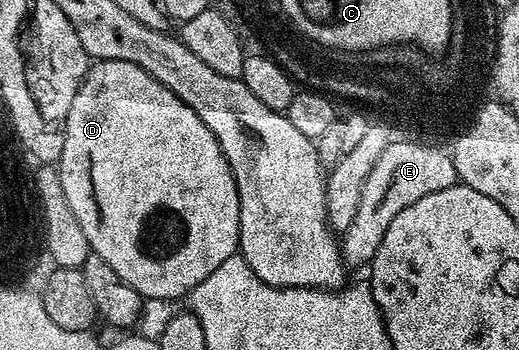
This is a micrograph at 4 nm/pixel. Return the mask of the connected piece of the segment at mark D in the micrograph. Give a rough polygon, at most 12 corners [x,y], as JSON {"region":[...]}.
{"region":[[94,61],[56,163],[142,298],[239,252],[204,119],[136,63]]}

